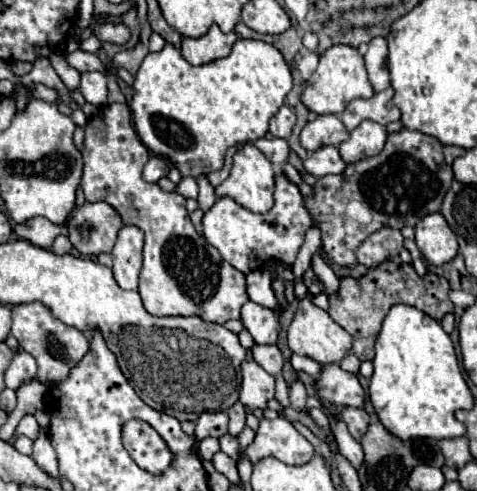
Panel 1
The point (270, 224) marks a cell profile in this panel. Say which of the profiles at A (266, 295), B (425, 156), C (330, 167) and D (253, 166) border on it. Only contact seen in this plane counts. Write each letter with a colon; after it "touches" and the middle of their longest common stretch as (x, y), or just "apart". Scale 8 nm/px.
A: touches (256, 268)
B: touches (307, 211)
C: apart
D: touches (248, 208)

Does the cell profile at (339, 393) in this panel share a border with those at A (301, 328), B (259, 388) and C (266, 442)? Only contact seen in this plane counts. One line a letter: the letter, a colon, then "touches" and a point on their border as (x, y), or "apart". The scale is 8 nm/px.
A: touches (330, 363)
B: apart
C: apart

